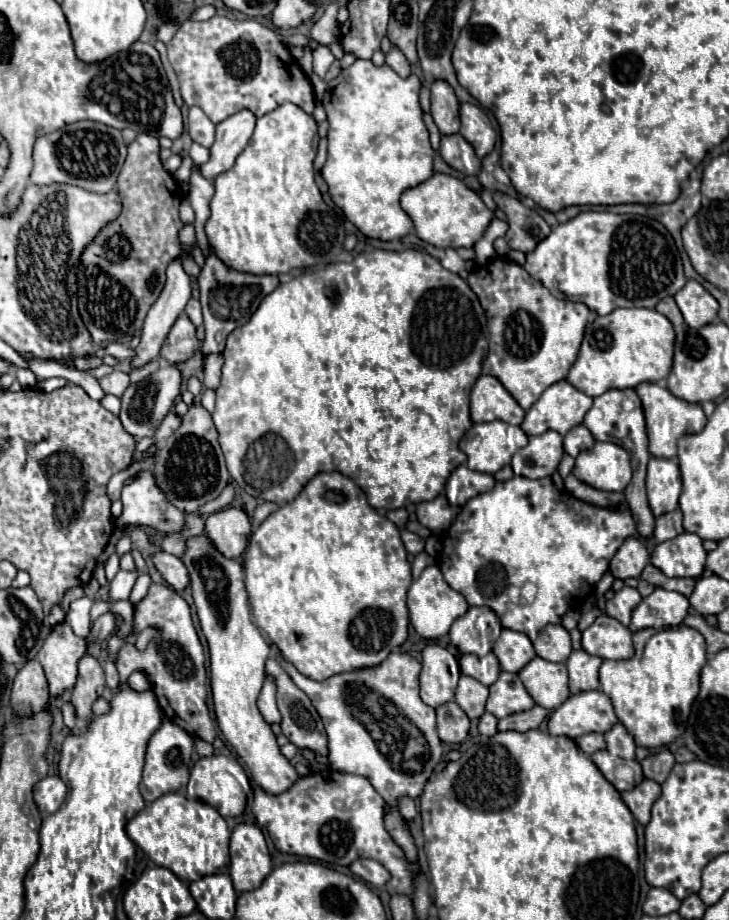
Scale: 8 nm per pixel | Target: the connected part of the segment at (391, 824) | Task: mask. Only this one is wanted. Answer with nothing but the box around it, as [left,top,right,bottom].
[282,652,442,860]

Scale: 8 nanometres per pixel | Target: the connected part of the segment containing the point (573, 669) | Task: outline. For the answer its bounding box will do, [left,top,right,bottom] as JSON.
[566,650,602,694]

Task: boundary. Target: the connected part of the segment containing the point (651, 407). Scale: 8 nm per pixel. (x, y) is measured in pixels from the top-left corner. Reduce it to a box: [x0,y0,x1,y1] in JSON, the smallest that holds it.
[636,382,708,458]

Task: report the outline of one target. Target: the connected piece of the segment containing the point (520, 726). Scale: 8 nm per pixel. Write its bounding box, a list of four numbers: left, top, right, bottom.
[498,706,554,732]

